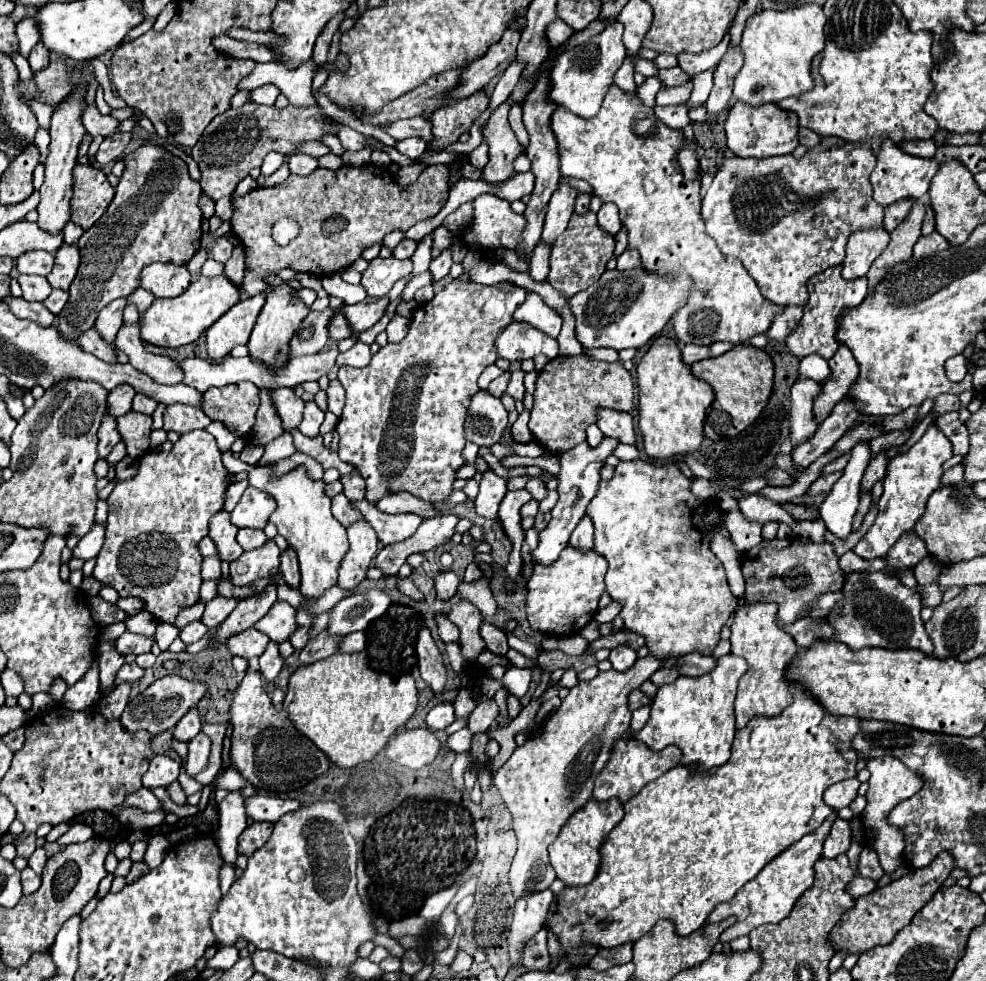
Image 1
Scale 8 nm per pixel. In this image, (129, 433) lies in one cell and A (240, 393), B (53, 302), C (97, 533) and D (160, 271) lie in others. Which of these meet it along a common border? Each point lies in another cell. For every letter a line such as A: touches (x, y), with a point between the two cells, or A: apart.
A: apart
B: apart
C: apart
D: apart

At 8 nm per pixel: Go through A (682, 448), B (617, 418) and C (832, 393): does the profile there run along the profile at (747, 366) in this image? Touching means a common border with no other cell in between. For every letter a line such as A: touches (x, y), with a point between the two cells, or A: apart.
A: touches (712, 400)
B: apart
C: apart

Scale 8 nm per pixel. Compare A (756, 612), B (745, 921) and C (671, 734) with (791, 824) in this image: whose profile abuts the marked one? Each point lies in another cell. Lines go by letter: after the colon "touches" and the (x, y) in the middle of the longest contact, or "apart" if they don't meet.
A: touches (775, 715)
B: touches (765, 865)
C: touches (714, 766)

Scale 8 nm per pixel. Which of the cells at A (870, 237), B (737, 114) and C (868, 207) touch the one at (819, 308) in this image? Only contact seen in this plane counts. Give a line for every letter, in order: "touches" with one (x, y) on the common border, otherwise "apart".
A: touches (849, 279)
B: apart
C: touches (815, 275)

